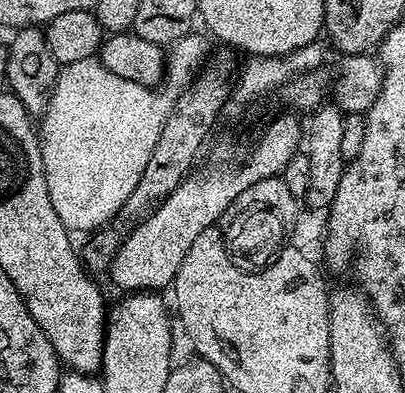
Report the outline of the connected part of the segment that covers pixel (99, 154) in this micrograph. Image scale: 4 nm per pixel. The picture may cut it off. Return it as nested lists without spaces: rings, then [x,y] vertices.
[[[191,31],[187,37],[181,37],[169,46],[164,88],[161,91],[120,79],[120,75],[112,75],[112,71],[104,68],[101,60],[94,57],[59,68],[58,81],[47,103],[46,112],[40,117],[40,144],[44,175],[48,183],[48,199],[52,199],[52,207],[56,207],[56,215],[60,215],[67,230],[97,231],[103,228],[113,222],[128,195],[136,191],[136,183],[140,183],[140,175],[144,175],[144,167],[148,167],[148,159],[152,159],[152,151],[175,101],[207,60],[207,38],[202,37],[197,37],[197,32]]]

